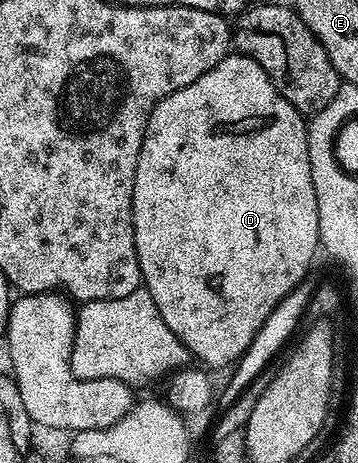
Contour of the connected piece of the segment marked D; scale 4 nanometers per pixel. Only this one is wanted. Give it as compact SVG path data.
M235 51L221 59L213 71L205 71L197 83L189 83L189 87L181 87L181 91L173 91L161 103L153 107L147 120L145 139L141 143L141 155L137 159L137 175L133 179L133 227L137 243L137 259L142 284L153 295L153 303L157 303L157 311L161 311L161 319L165 319L165 327L181 339L192 358L195 357L204 366L234 366L243 353L253 343L254 336L260 331L274 308L308 274L312 272L311 260L315 252L320 252L319 216L317 215L317 195L313 191L313 175L309 167L309 147L307 146L307 121L304 114L298 113L293 105L283 98L277 87L269 79L269 75L252 57L245 57Z

